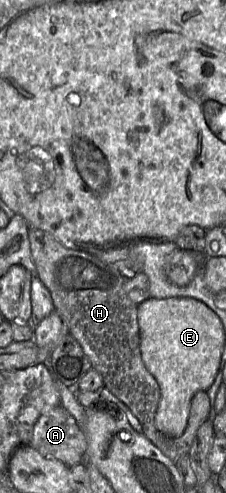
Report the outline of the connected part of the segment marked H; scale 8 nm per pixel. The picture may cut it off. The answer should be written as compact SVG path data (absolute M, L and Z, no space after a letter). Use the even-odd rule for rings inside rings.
M29 226L28 238L37 275L51 294L54 310L65 320L69 333L81 345L92 368L101 374L104 387L129 408L139 421L142 433L171 461L189 454L198 428L209 417L209 395L207 391L198 391L193 396L187 427L181 436L170 437L157 429L155 415L160 388L142 359L138 304L124 291L126 277L96 255L67 248L41 229Z

